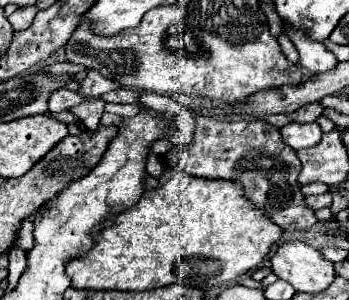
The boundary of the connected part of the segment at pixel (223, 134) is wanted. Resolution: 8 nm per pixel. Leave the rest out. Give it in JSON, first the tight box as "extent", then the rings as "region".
{"extent":[175,114,317,230],"region":[[[197,114],[193,142],[177,146],[175,154],[177,166],[191,176],[239,182],[245,198],[283,230],[305,230],[317,222],[315,212],[303,204],[303,194],[299,192],[297,176],[301,172],[301,162],[297,152],[283,142],[279,128],[265,120],[225,122]]]}

